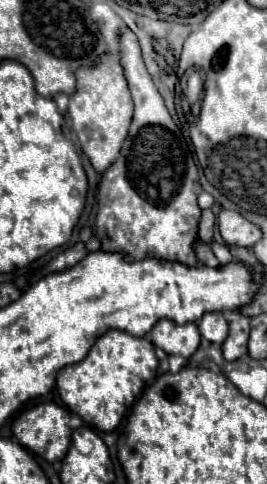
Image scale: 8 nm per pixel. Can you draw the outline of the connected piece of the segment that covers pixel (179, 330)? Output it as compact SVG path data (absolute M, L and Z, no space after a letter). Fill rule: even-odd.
M161 320L151 330L151 342L165 354L181 354L183 358L191 358L199 348L201 336L193 322L179 326L175 322Z

